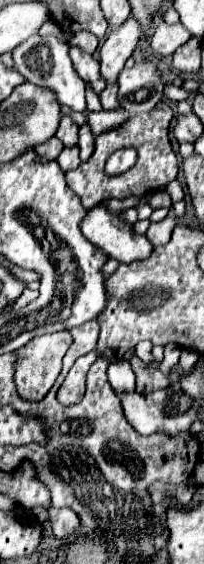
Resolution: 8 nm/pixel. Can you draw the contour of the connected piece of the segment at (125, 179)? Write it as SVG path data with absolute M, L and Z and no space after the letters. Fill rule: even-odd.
M149 111L139 113L127 119L121 127L115 127L113 131L105 131L95 137L95 151L89 157L89 161L81 163L77 169L65 173L67 185L81 197L81 203L91 209L99 201L107 197L115 199L129 199L129 197L145 197L157 189L167 187L171 181L177 179L177 157L169 143L169 125L173 119L173 111ZM133 147L137 149L137 163L121 173L121 175L105 175L105 161L109 155L113 155L117 149Z

